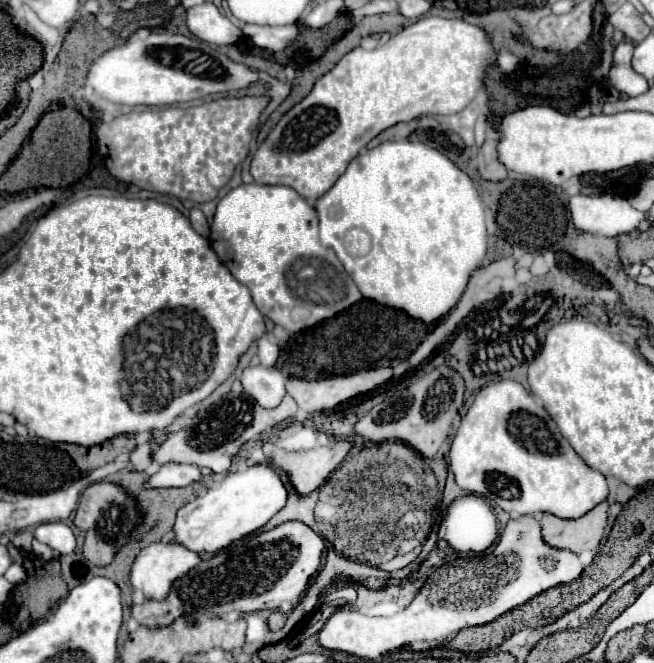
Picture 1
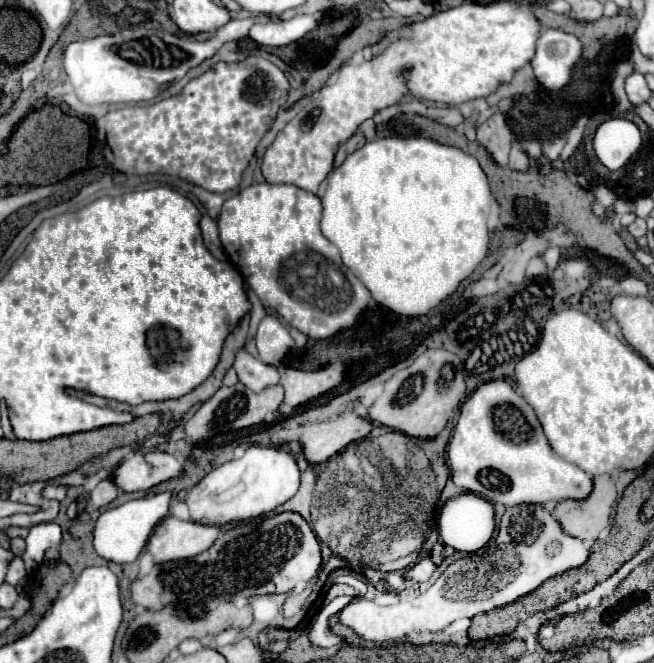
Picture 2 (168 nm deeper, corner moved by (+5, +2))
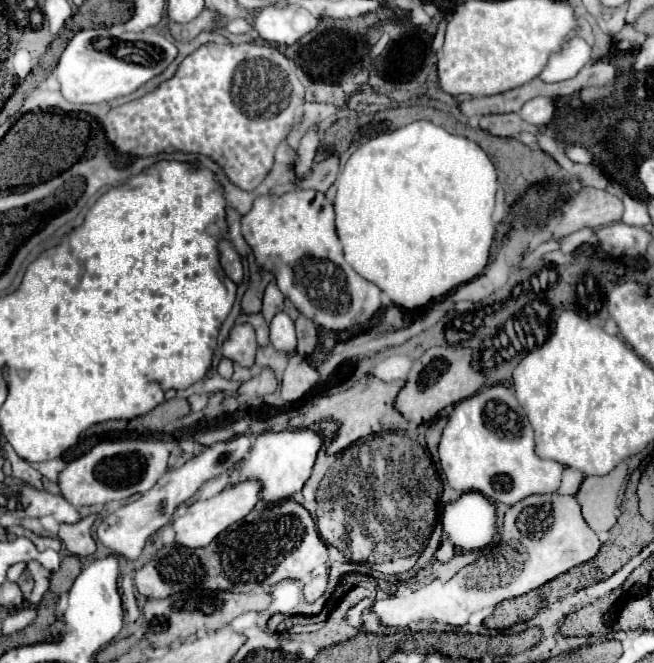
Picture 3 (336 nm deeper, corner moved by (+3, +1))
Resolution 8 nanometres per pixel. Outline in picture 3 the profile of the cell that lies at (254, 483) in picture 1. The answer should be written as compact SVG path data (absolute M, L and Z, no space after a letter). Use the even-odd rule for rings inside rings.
M309 428L299 430L283 430L283 432L265 432L259 434L249 456L245 458L245 464L241 464L241 478L259 478L263 482L263 494L261 500L265 502L277 502L283 498L293 496L303 488L303 484L309 480L317 452L321 450L323 438L319 432Z

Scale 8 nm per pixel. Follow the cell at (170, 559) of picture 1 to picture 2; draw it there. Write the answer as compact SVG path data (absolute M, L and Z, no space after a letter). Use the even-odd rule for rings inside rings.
M165 517L149 537L145 549L153 555L153 561L157 565L191 559L197 553L209 549L217 535L219 529L213 529L209 525L197 525L191 521L179 521L175 517Z

